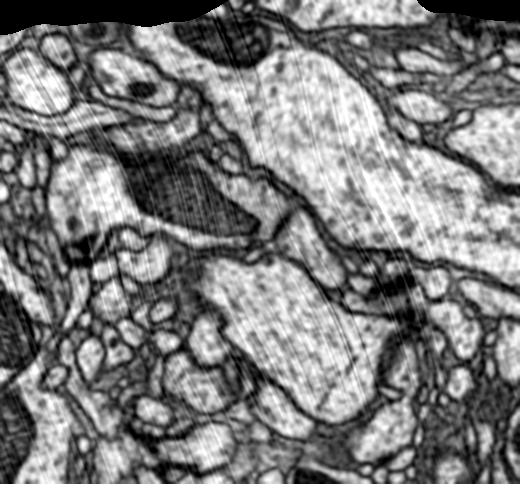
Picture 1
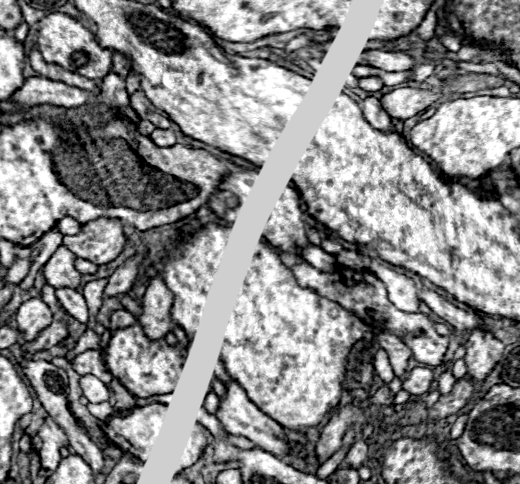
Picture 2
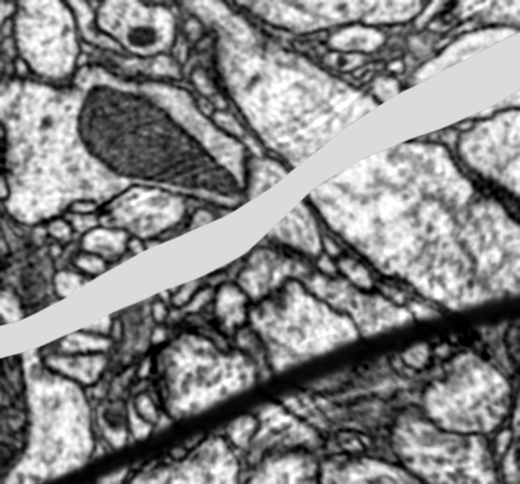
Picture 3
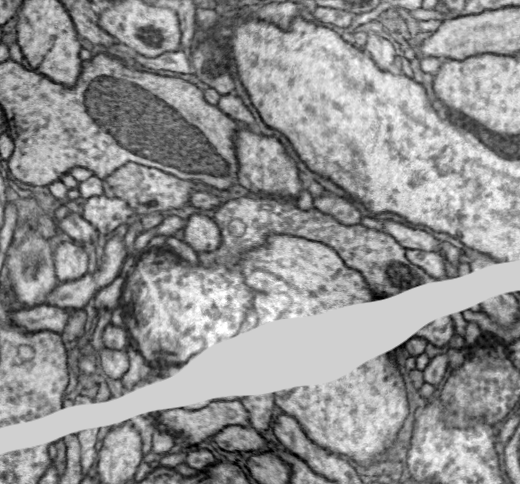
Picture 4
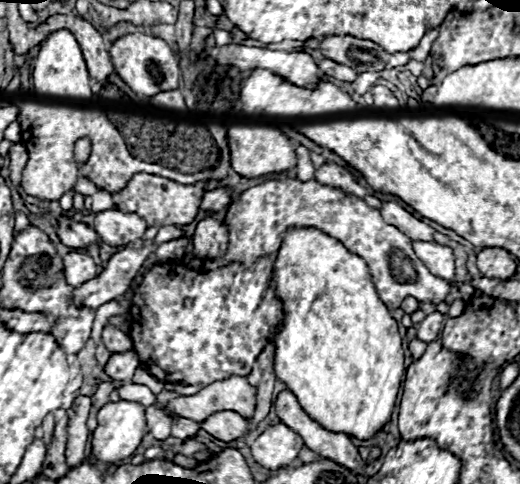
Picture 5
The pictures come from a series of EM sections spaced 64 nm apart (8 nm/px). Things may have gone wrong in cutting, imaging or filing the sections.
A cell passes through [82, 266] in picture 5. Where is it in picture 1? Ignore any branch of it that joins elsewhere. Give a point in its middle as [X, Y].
[91, 352]

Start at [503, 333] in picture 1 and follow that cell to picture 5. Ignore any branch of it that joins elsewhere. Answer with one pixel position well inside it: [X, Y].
[495, 263]

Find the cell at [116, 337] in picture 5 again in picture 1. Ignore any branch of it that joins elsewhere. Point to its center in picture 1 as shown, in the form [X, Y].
[155, 412]

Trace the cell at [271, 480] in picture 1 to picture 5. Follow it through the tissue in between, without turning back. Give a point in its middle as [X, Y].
[279, 447]

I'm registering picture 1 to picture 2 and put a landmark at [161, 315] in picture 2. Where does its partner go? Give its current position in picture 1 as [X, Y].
[215, 333]

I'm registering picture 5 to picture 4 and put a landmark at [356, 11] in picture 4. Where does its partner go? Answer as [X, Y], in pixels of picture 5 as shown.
[367, 69]

